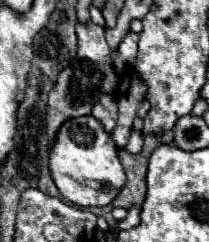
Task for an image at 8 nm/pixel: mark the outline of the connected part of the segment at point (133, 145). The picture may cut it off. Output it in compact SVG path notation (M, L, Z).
M132 131L132 133L130 133L130 139L128 139L128 143L126 143L126 147L124 147L124 149L126 149L130 155L136 155L136 153L140 153L140 151L142 151L142 143L144 143L142 133Z

